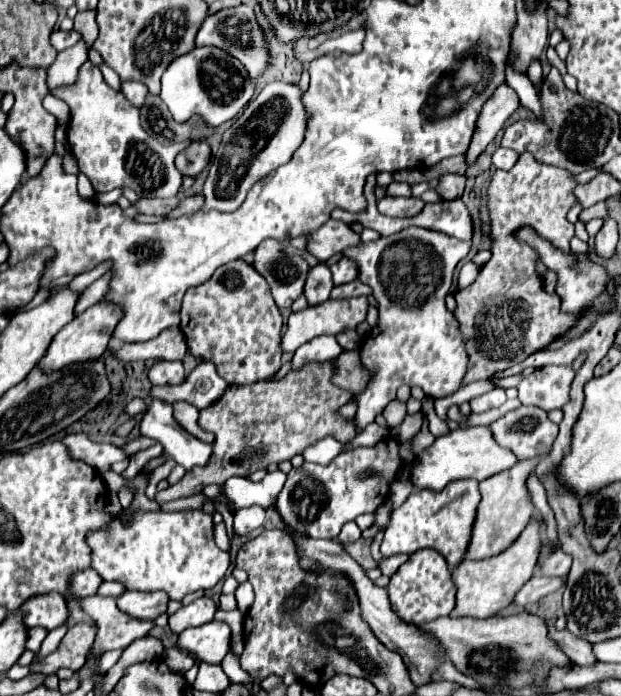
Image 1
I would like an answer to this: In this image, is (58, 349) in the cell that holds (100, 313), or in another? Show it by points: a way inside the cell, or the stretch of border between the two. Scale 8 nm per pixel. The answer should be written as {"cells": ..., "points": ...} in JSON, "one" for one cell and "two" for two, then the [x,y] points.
{"cells":"one","points":[[60,339]]}

